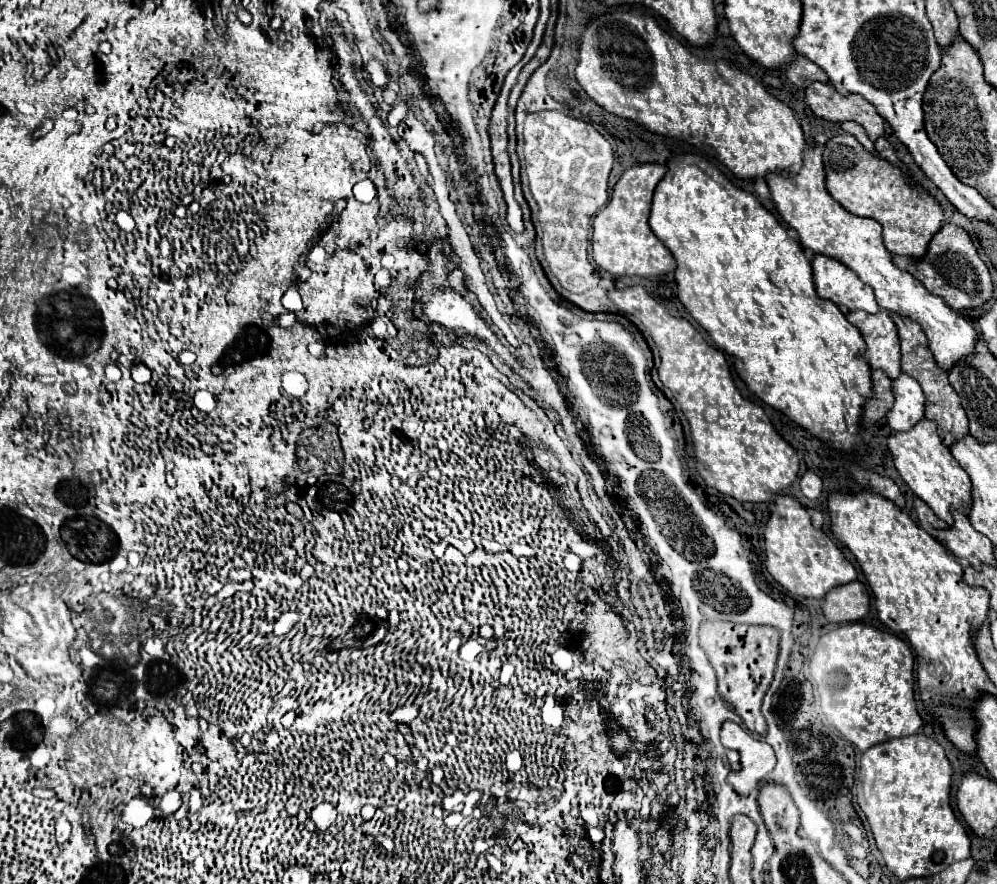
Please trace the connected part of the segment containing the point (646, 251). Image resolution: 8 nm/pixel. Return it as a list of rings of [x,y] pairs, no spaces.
[[[634,165],[622,173],[614,185],[608,205],[594,217],[592,223],[592,257],[594,261],[612,273],[614,277],[650,277],[664,275],[676,269],[672,253],[658,243],[658,237],[648,225],[648,215],[652,207],[652,195],[656,185],[666,175],[666,165]]]

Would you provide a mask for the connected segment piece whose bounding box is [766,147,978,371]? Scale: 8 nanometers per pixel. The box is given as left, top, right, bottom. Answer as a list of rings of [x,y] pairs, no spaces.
[[[806,147],[804,165],[800,173],[794,177],[768,175],[766,183],[770,187],[778,213],[792,229],[798,231],[802,247],[818,255],[838,259],[848,269],[852,269],[866,285],[874,289],[876,301],[882,309],[916,321],[928,335],[930,351],[934,353],[934,361],[938,363],[938,367],[944,371],[952,369],[964,355],[974,353],[974,345],[978,339],[974,325],[968,323],[950,305],[946,305],[946,301],[938,299],[928,289],[924,289],[918,279],[894,265],[892,255],[886,251],[882,243],[882,225],[878,221],[856,217],[830,197],[824,183],[822,151],[824,147]]]

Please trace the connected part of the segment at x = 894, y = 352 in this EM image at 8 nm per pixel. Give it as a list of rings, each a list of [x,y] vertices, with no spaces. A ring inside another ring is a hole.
[[[850,311],[846,319],[856,325],[868,345],[866,359],[872,369],[882,369],[888,377],[896,379],[900,369],[900,339],[892,317],[886,311],[870,315],[866,311]]]

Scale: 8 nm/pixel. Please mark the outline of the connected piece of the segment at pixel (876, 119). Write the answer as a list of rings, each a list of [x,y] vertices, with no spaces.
[[[812,83],[806,89],[806,105],[814,111],[814,115],[840,123],[840,121],[856,121],[866,129],[870,141],[876,141],[884,135],[884,119],[878,115],[874,105],[870,105],[860,95],[840,95],[832,85]]]

